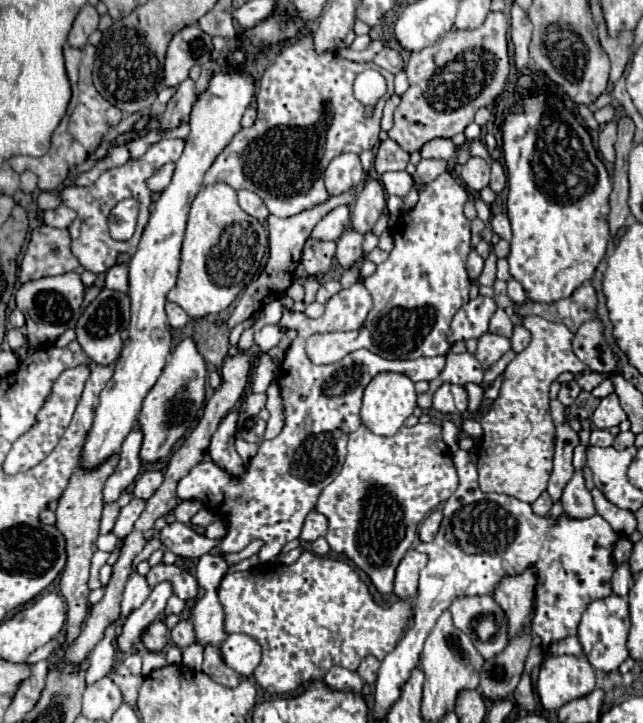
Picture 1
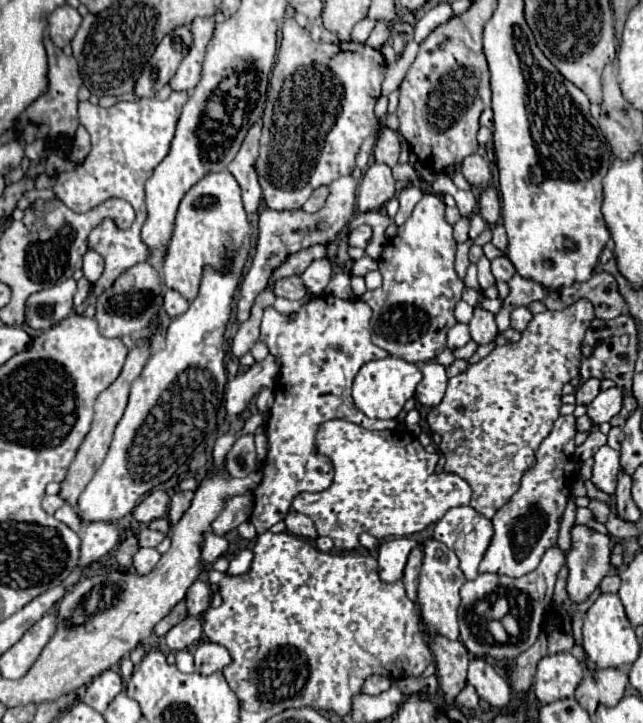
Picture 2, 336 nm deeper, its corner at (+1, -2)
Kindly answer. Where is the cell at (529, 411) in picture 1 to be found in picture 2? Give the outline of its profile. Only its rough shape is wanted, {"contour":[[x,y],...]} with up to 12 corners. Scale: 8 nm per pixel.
{"contour":[[585,298],[453,376],[443,470],[493,514],[579,374]]}

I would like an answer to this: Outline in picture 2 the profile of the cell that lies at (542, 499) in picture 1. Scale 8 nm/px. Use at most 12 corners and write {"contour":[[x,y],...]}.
{"contour":[[559,416],[491,518],[479,572],[525,576],[557,544],[575,478],[575,416]]}

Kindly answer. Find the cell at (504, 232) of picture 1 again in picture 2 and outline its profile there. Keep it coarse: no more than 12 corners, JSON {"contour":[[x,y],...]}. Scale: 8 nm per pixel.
{"contour":[[501,224],[493,226],[493,240],[499,250],[507,250],[507,234]]}

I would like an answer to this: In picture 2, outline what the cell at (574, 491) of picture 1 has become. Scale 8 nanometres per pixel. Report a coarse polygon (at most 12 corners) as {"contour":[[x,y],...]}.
{"contour":[[573,526],[567,592],[581,604],[611,570],[609,536]]}

